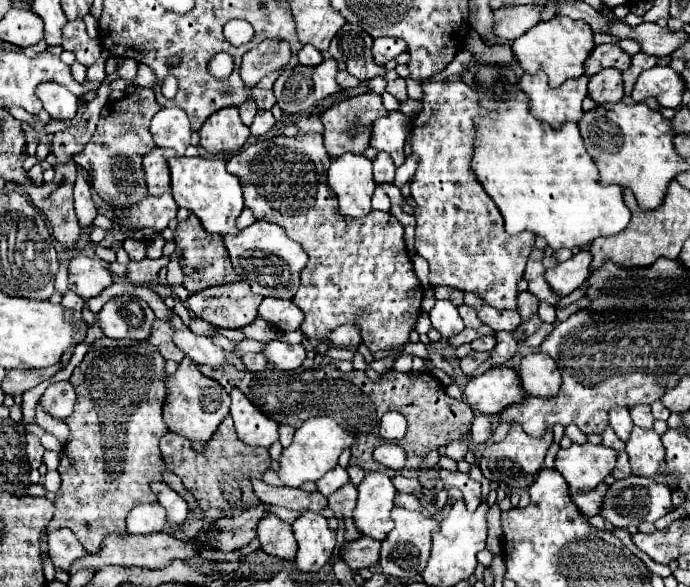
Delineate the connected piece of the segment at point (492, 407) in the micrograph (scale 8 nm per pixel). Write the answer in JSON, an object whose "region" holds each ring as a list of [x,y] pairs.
{"region":[[[494,366],[486,370],[482,376],[472,378],[464,390],[464,400],[472,406],[472,410],[486,416],[500,414],[508,406],[524,402],[526,396],[528,392],[522,390],[518,372],[508,366]]]}

